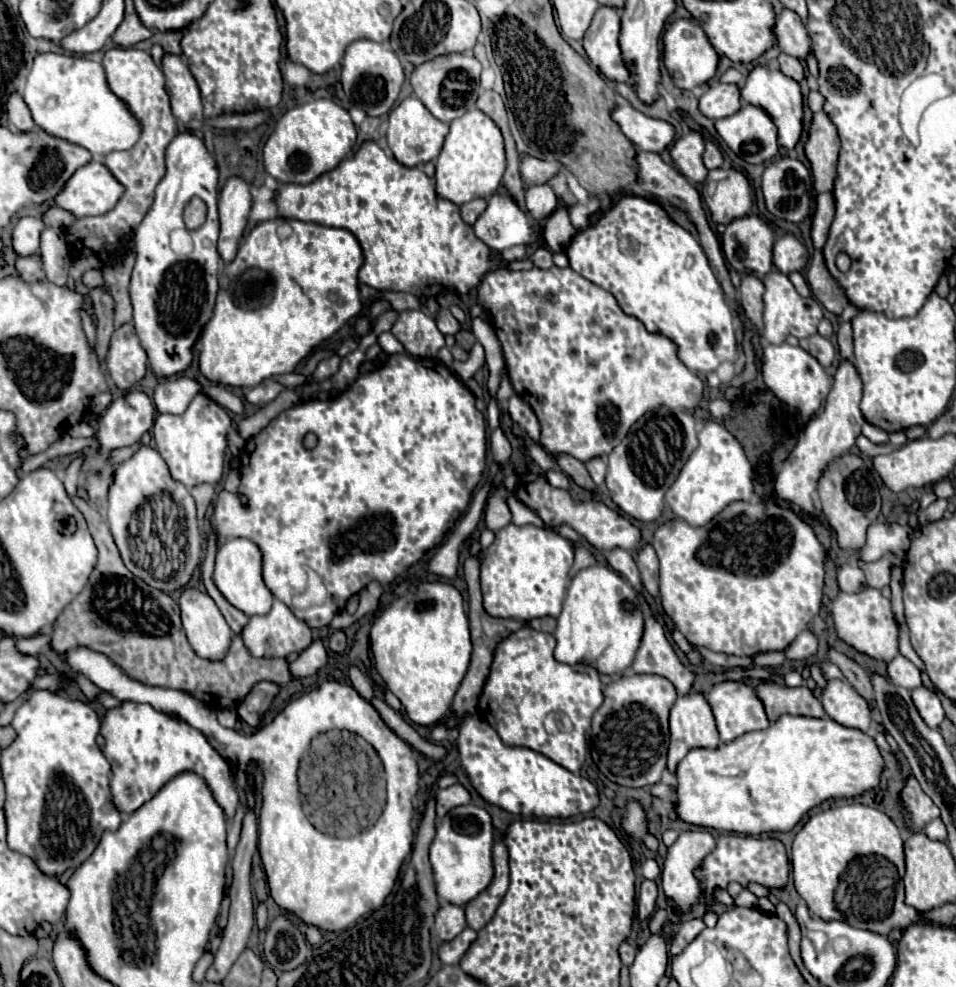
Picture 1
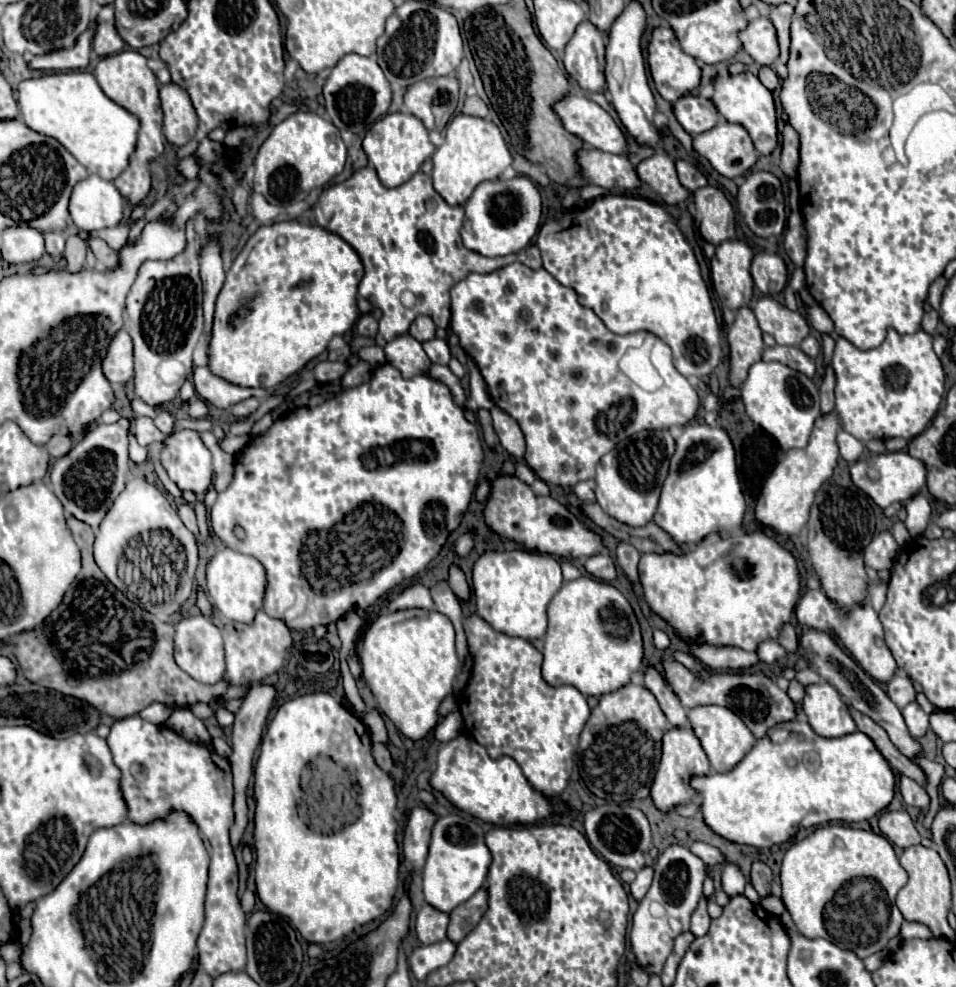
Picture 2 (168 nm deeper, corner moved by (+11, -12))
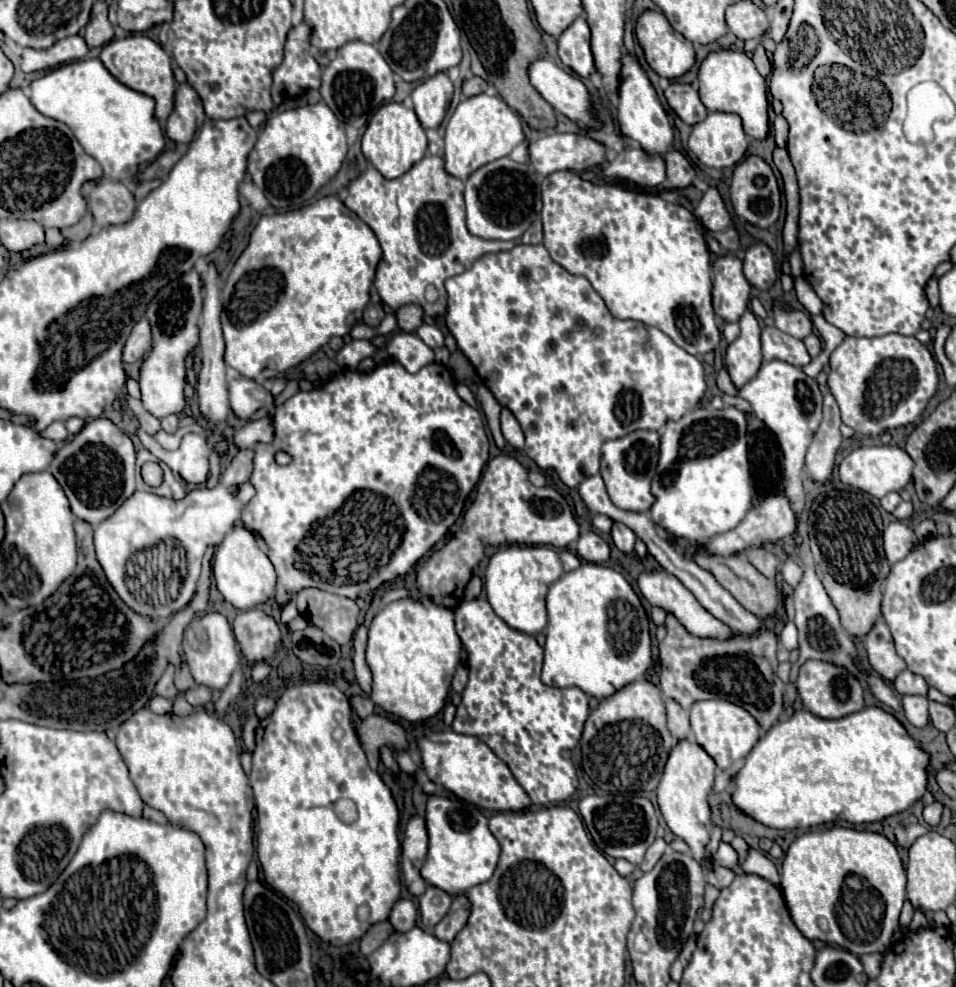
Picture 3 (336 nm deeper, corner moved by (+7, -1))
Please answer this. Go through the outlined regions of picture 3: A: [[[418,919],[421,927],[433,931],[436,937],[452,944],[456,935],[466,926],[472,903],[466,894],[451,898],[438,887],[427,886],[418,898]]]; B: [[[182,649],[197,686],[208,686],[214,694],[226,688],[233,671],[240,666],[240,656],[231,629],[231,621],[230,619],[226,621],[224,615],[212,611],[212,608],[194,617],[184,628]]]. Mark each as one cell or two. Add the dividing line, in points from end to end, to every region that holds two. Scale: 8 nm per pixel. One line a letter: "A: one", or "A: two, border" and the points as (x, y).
A: two, border (452, 898), (448, 911), (435, 925), (433, 930)
B: one

